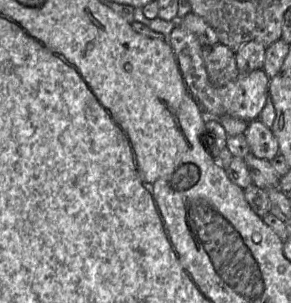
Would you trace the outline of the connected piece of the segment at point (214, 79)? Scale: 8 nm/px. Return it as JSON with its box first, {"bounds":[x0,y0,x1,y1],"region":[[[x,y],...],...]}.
{"bounds":[201,43,240,87],"region":[[[221,43],[203,46],[201,55],[209,82],[214,87],[225,86],[240,74],[236,65],[235,53]]]}

